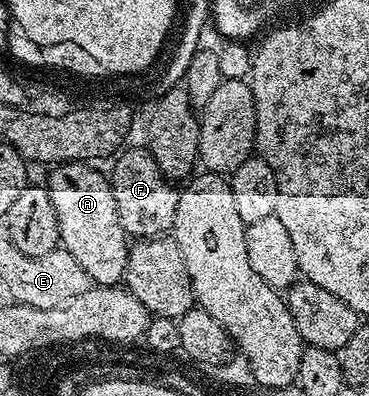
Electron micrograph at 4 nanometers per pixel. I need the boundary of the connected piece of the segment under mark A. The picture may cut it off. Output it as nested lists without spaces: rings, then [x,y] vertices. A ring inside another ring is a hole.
[[[88,161],[62,162],[54,165],[50,169],[53,171],[49,174],[47,189],[58,217],[58,227],[61,230],[60,245],[67,252],[71,252],[71,256],[75,256],[83,272],[87,272],[90,283],[98,286],[116,286],[125,277],[131,242],[125,229],[119,224],[119,208],[115,208],[115,196],[113,189],[109,187],[109,179],[93,166],[96,165]]]

